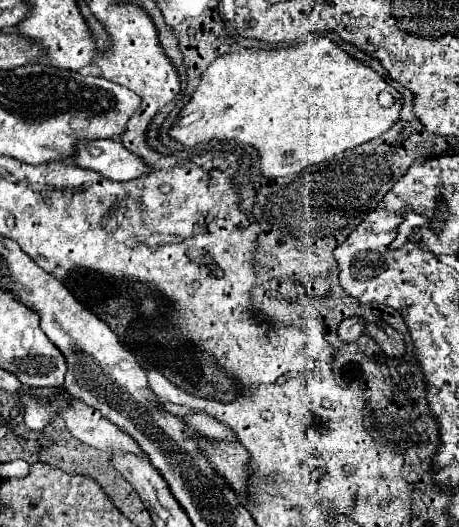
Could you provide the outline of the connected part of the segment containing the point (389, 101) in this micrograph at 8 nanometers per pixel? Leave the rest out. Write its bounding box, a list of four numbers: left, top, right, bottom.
[169,36,401,178]

